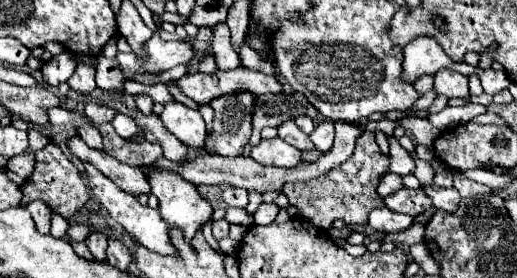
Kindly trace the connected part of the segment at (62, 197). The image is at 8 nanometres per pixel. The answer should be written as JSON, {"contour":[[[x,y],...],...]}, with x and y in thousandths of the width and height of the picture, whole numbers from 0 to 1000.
{"contour":[[[97,511],[93,525],[85,525],[81,540],[70,547],[70,604],[66,604],[66,626],[50,647],[50,662],[43,669],[43,691],[46,691],[46,719],[43,719],[43,741],[50,741],[58,719],[85,719],[104,763],[120,770],[124,784],[135,784],[143,763],[151,763],[166,719],[170,719],[170,691],[166,691],[166,669],[155,640],[155,619],[151,604],[124,561],[124,547],[104,518]]]}

